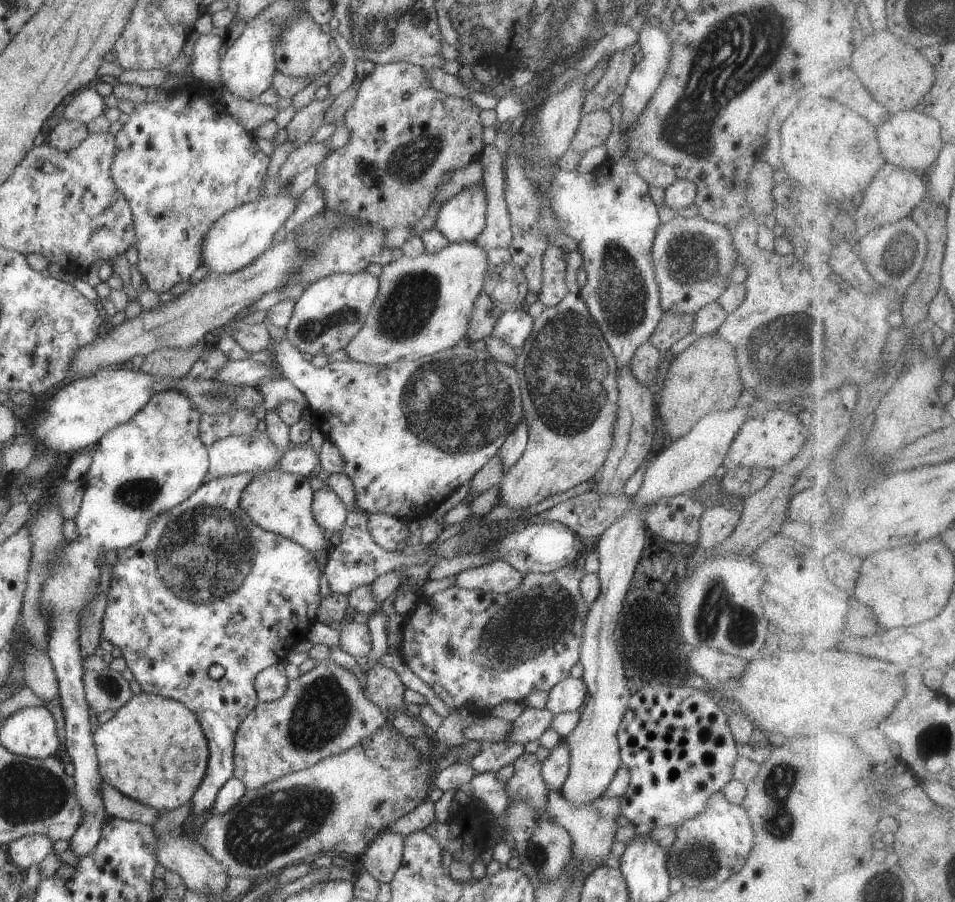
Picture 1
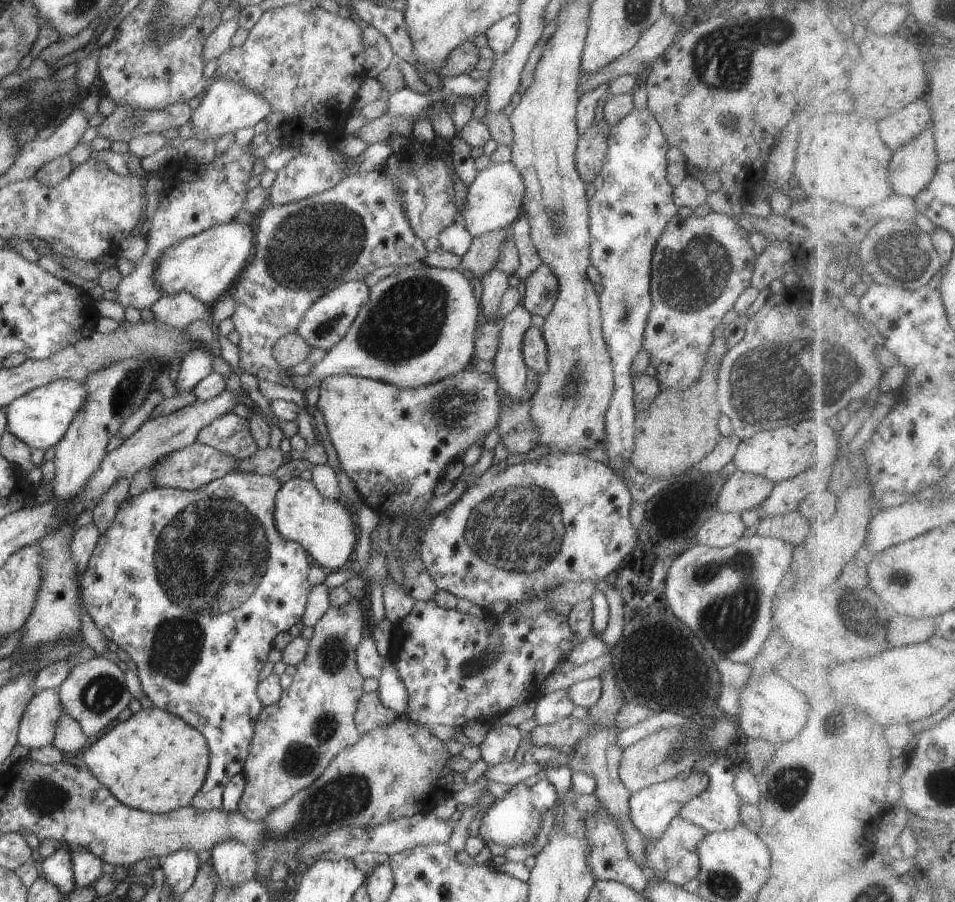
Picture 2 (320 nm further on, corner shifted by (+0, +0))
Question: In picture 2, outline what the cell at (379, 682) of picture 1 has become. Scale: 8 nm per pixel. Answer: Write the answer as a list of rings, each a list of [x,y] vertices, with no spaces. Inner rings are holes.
[[[374,691],[369,694],[363,693],[361,696],[354,715],[354,724],[362,736],[378,725],[394,722],[397,717],[398,714],[386,708],[378,698],[377,691]]]

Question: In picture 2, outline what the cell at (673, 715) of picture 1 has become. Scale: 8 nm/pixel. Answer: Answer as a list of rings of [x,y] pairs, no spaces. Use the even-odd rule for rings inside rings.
[[[710,753],[704,755],[694,766],[692,771],[702,771],[709,776],[707,790],[698,797],[686,800],[678,816],[690,821],[698,827],[706,829],[708,833],[712,831],[726,831],[735,829],[741,824],[740,807],[742,800],[735,789],[735,776],[738,767],[726,755]]]

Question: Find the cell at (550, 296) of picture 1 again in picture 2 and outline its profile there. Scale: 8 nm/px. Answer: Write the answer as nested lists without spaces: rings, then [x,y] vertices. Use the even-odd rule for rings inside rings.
[[[542,263],[524,280],[521,304],[534,316],[548,316],[557,299],[558,281],[548,265]]]

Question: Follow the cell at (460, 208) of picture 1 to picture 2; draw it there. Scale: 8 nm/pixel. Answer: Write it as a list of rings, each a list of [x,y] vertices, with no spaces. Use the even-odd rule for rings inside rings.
[[[512,161],[490,162],[486,169],[475,176],[474,182],[469,184],[467,188],[467,207],[462,212],[465,218],[463,224],[473,237],[510,227],[523,214],[525,184],[518,167],[515,167]]]

